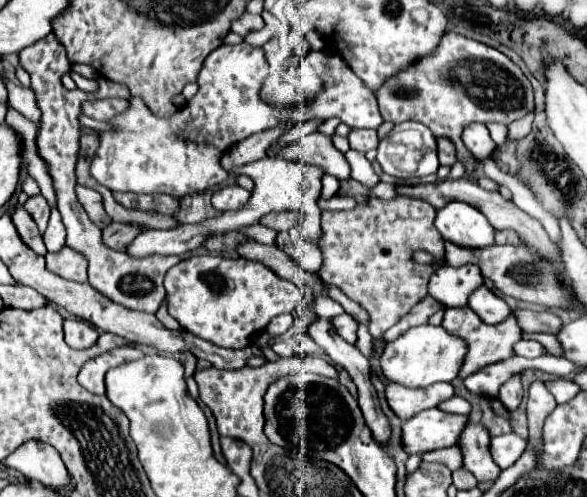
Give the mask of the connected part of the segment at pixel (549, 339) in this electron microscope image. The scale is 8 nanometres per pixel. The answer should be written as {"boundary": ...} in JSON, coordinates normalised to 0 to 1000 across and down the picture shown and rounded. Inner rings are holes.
{"boundary":[[[889,672],[889,680],[893,684],[899,684],[899,680],[906,680],[906,684],[920,684],[920,688],[927,688],[927,696],[930,696],[930,704],[937,704],[940,712],[957,712],[954,708],[954,696],[951,696],[951,688],[947,688],[947,676],[944,672]]]}

